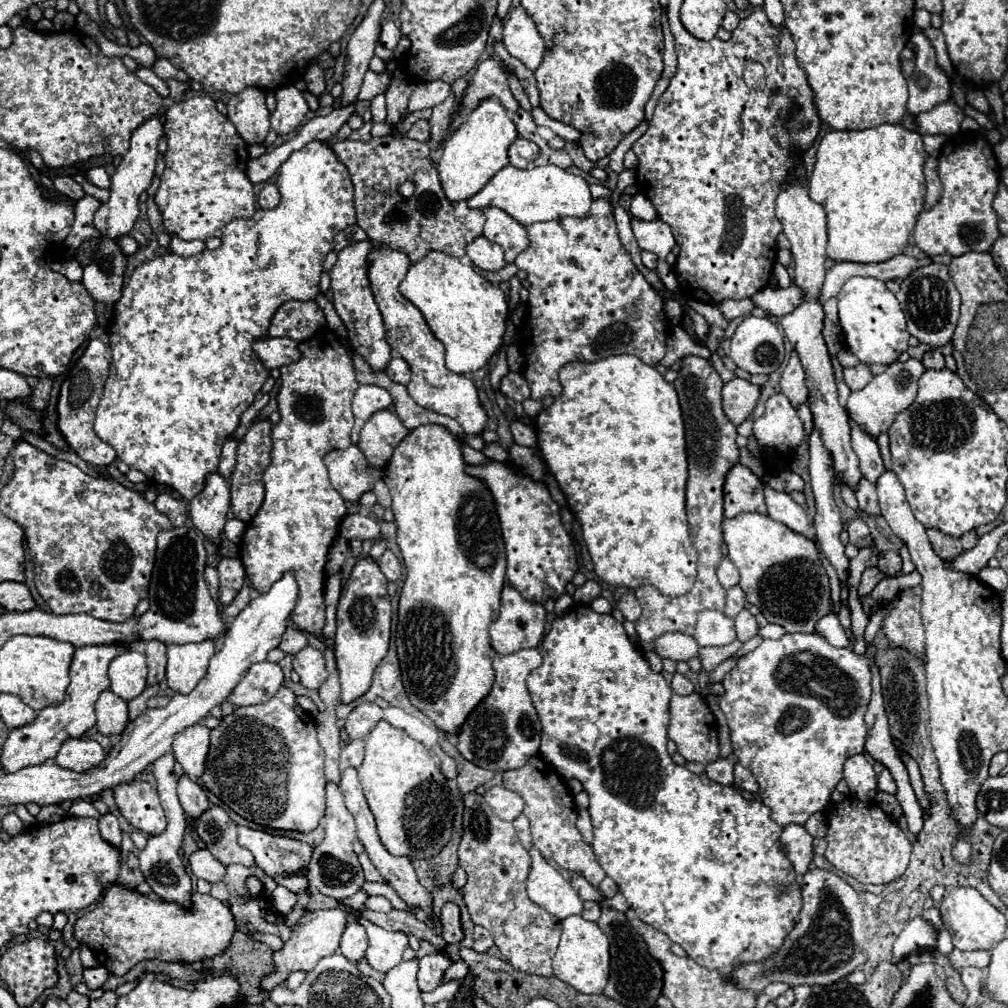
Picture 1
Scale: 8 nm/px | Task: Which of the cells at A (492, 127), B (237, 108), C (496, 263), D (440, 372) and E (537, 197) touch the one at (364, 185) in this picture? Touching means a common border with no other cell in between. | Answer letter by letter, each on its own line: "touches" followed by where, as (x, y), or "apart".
A: touches (444, 190)
B: apart
C: touches (469, 243)
D: touches (396, 249)
E: touches (471, 207)

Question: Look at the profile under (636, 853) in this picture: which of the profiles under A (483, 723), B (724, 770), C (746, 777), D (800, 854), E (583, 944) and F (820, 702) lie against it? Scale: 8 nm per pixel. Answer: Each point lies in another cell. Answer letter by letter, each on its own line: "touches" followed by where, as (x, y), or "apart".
A: touches (527, 677)
B: touches (718, 782)
C: touches (739, 789)
D: touches (789, 860)
E: apart
F: touches (770, 811)

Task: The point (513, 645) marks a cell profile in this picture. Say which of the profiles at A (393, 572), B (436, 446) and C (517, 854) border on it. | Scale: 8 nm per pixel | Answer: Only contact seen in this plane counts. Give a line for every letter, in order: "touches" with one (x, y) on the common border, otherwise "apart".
A: apart
B: touches (489, 636)
C: apart

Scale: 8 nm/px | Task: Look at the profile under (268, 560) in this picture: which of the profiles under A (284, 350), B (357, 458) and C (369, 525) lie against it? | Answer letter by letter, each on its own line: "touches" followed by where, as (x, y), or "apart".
A: touches (296, 360)
B: touches (328, 472)
C: touches (340, 524)

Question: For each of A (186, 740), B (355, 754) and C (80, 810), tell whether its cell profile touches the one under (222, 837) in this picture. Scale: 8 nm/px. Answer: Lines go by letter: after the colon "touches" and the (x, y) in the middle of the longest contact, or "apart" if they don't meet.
A: apart
B: apart
C: apart

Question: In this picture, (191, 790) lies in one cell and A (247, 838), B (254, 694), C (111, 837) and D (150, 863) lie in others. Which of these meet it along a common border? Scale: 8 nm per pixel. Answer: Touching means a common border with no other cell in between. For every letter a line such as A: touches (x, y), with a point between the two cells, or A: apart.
A: apart
B: apart
C: apart
D: touches (180, 802)

